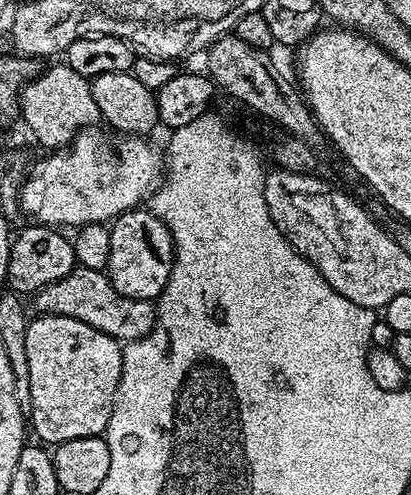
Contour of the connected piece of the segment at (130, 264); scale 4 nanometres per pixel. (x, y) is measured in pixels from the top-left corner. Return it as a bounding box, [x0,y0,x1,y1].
[105,206,175,301]

